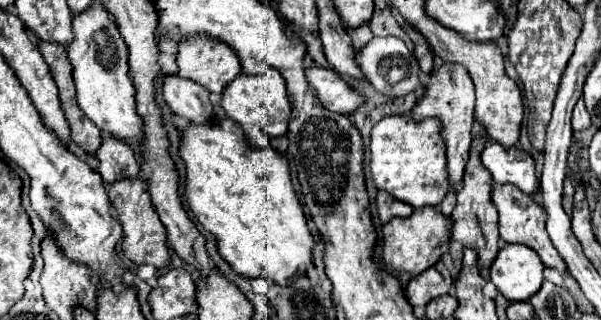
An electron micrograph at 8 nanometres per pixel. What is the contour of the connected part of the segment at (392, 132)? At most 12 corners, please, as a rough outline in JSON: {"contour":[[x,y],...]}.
{"contour":[[383,117],[377,189],[413,205],[449,192],[441,121]]}

